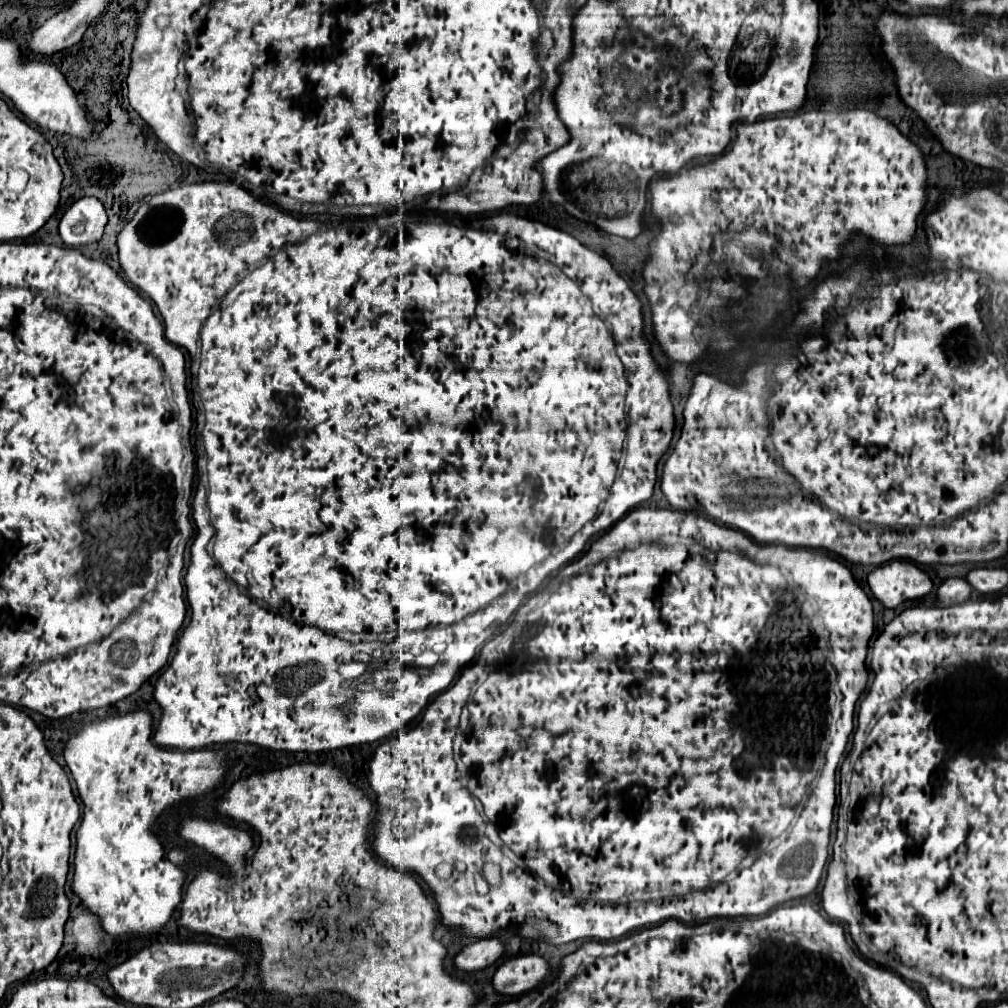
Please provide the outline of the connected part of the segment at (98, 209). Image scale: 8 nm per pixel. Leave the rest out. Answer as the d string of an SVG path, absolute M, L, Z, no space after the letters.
M81 197L59 221L59 235L67 247L99 241L107 225L107 213L97 197Z

